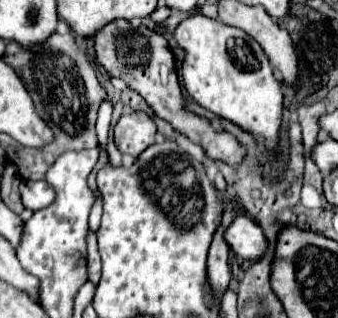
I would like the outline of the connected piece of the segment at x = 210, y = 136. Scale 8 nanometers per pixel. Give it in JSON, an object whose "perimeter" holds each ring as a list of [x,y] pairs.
{"perimeter":[[[115,19],[97,31],[93,35],[93,41],[95,41],[95,59],[109,73],[109,77],[123,79],[133,91],[137,91],[149,103],[149,107],[153,107],[153,111],[161,119],[169,121],[175,129],[187,135],[193,143],[199,143],[209,157],[225,161],[229,165],[235,165],[237,161],[243,159],[245,149],[237,143],[233,135],[225,131],[215,131],[207,119],[201,119],[183,109],[181,87],[179,87],[177,71],[175,71],[175,59],[163,35],[159,35],[157,31],[145,25],[133,29],[129,21]]]}

